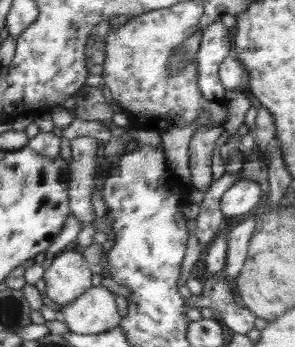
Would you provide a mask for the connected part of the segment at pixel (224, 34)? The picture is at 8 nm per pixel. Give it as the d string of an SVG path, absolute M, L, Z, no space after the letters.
M216 19L204 31L196 55L199 67L199 88L208 101L216 102L224 99L227 88L218 79L218 65L223 64L228 51L232 47L230 33L222 21Z

